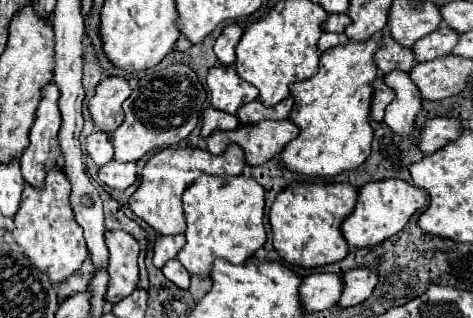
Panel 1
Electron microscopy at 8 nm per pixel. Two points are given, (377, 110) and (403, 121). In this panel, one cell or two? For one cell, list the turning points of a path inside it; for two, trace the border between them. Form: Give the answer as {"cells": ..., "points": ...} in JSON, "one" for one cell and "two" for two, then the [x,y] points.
{"cells":"two","points":[[379,76],[382,78],[382,81],[384,81],[384,83],[393,91],[393,101],[386,107],[386,110],[384,111],[384,120]]}

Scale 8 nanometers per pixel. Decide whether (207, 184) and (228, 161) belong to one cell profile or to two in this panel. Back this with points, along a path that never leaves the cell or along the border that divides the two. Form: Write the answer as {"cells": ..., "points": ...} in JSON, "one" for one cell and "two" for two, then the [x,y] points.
{"cells":"two","points":[[183,234],[186,230],[186,220],[183,210],[182,193],[198,177],[205,174],[220,177],[244,175]]}

